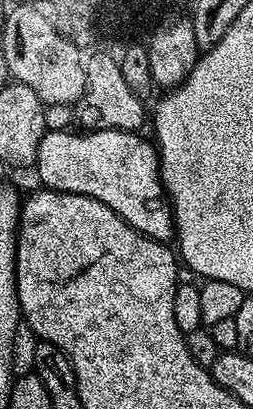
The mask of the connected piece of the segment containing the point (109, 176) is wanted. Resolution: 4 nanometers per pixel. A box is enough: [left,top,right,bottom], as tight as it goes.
[34,130,174,241]

